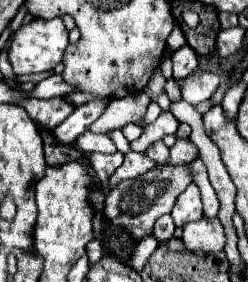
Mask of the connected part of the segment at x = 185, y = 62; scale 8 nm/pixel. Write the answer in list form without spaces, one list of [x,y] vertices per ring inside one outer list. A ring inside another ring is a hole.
[[[185,44],[177,52],[173,52],[171,60],[173,60],[173,78],[185,78],[199,66],[197,54],[189,44]]]

